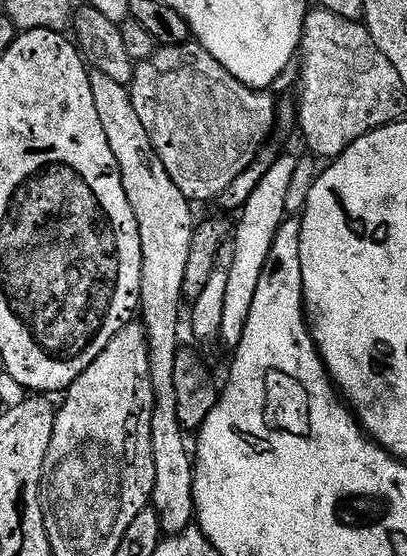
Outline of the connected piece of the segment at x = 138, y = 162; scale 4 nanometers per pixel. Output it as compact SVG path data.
M93 69L92 91L98 120L106 132L106 140L118 160L122 184L138 220L138 236L142 240L142 284L140 285L139 317L148 337L150 384L152 385L152 419L150 444L154 448L154 492L151 509L158 512L160 529L165 535L180 534L193 525L196 517L194 500L194 454L186 431L178 420L178 400L174 397L174 360L182 345L180 339L180 302L185 301L186 263L190 257L190 240L194 229L193 203L170 180L166 164L158 156L146 127L134 109L128 86L110 80L101 70Z

